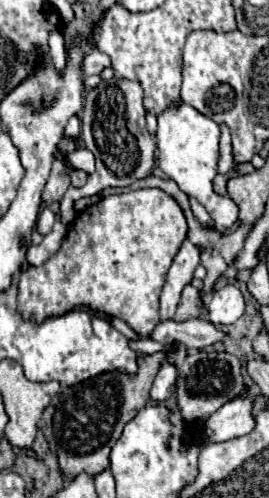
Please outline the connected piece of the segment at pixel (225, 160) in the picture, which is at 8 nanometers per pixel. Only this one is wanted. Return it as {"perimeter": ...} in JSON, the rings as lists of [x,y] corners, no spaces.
{"perimeter":[[[226,124],[220,126],[222,136],[220,136],[220,162],[218,162],[218,172],[228,174],[230,170],[236,168],[234,154],[232,154],[232,142],[230,142],[230,130]]]}

